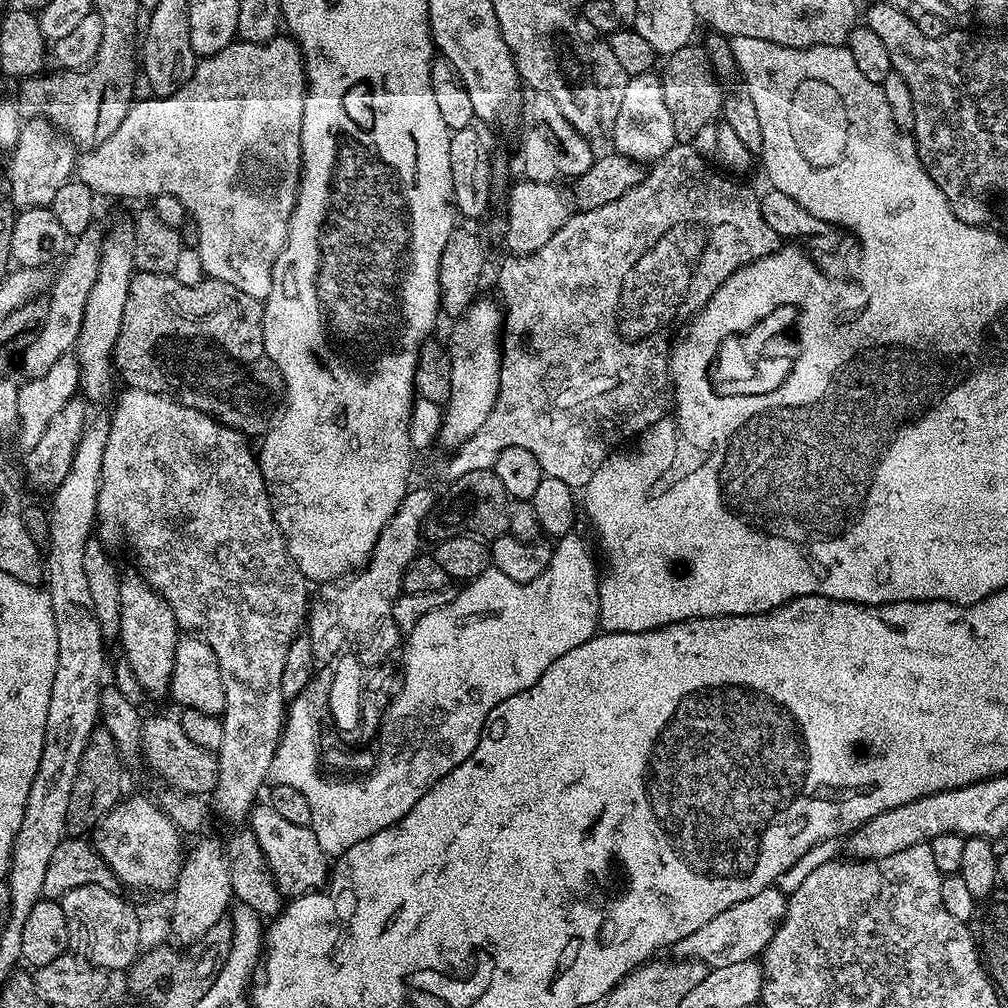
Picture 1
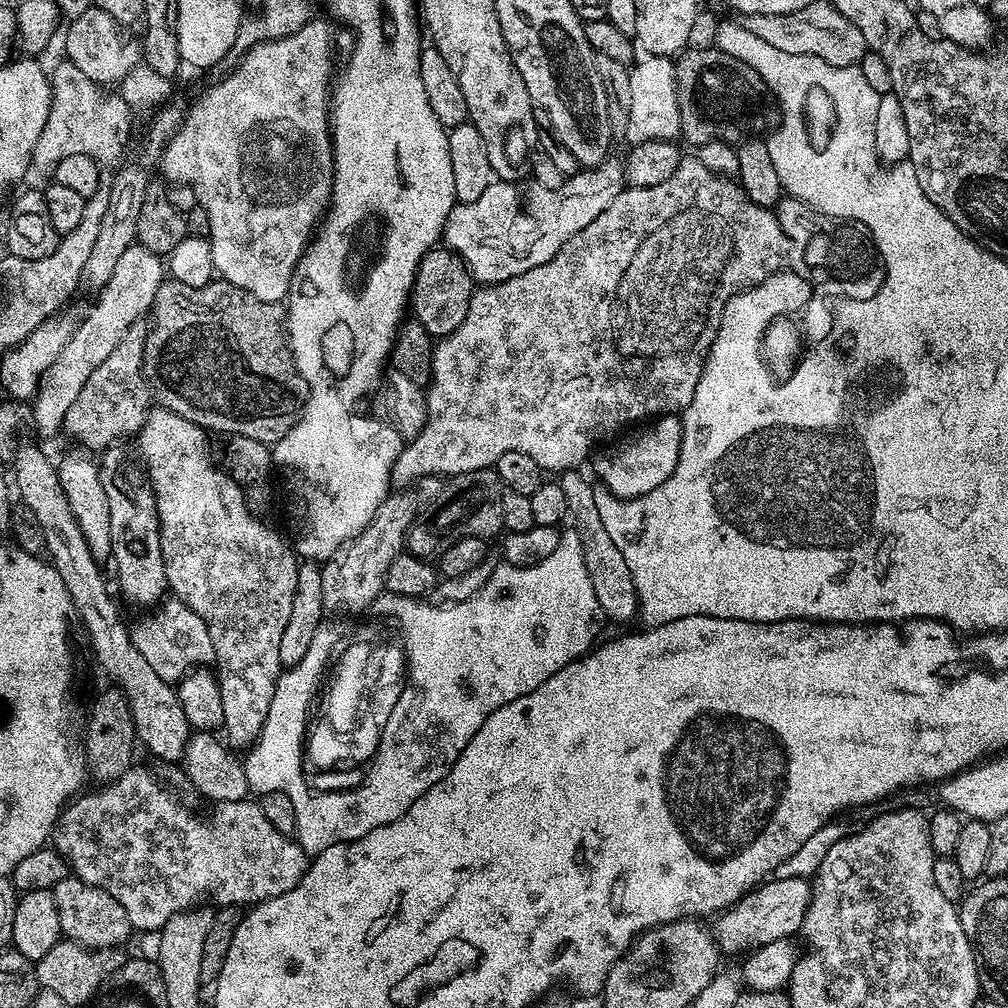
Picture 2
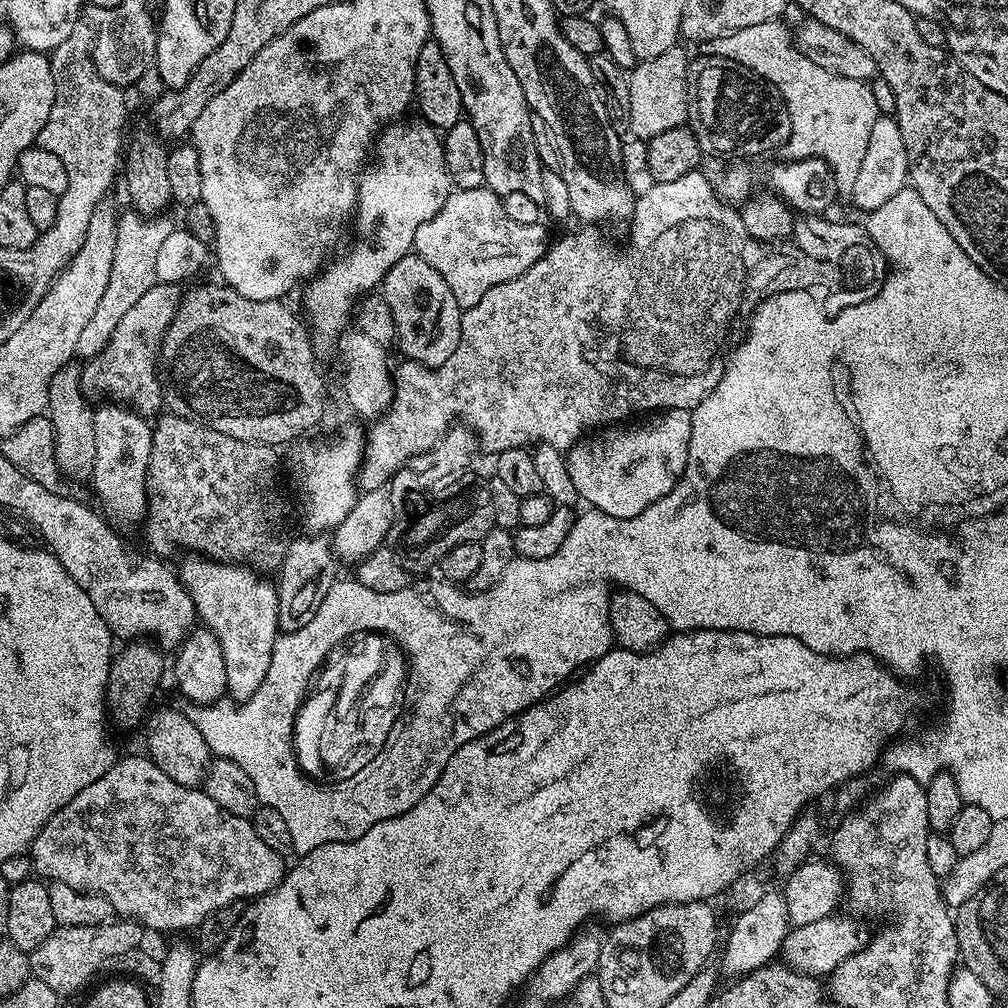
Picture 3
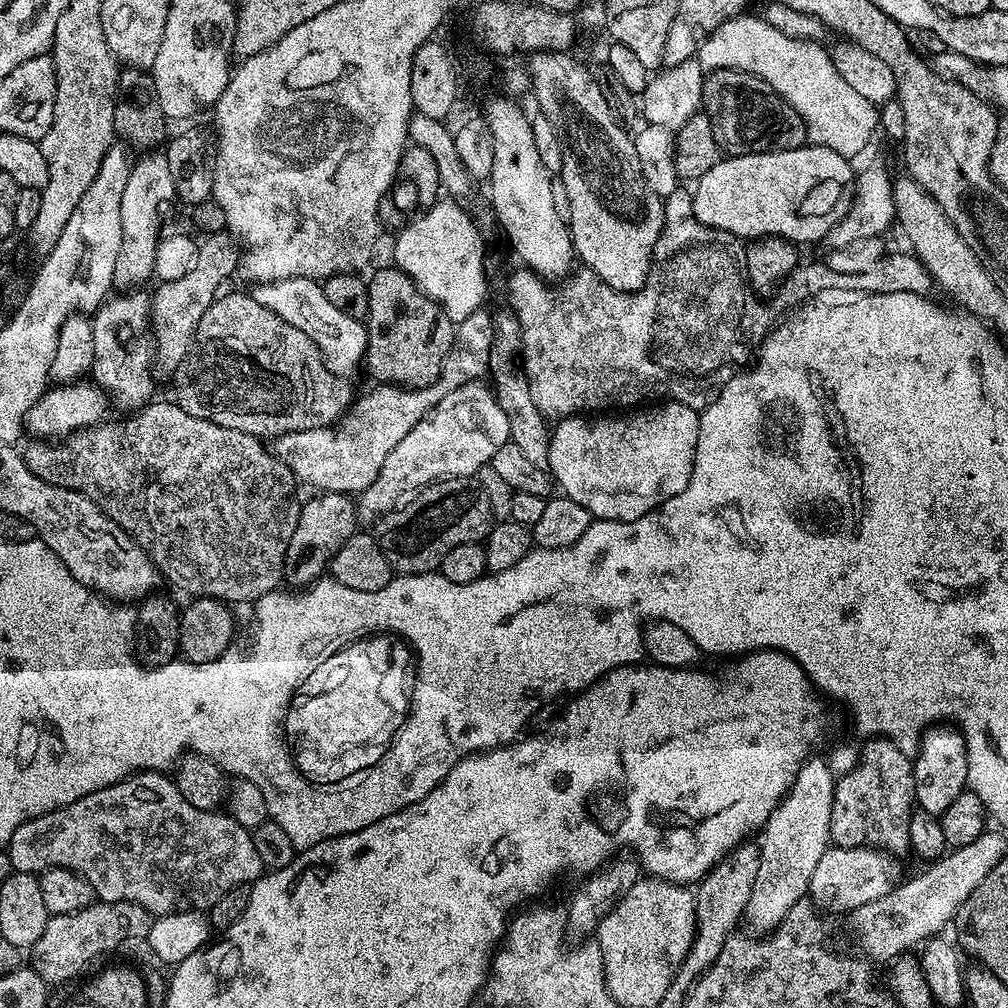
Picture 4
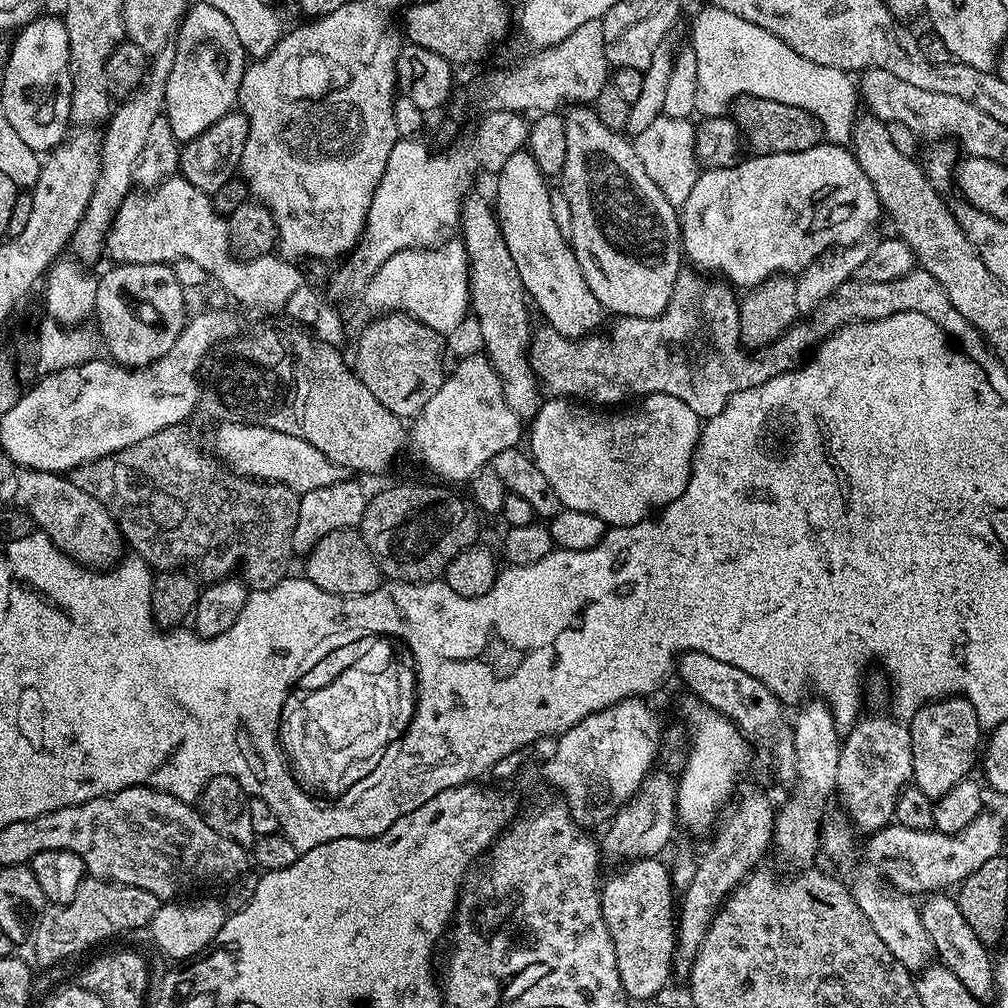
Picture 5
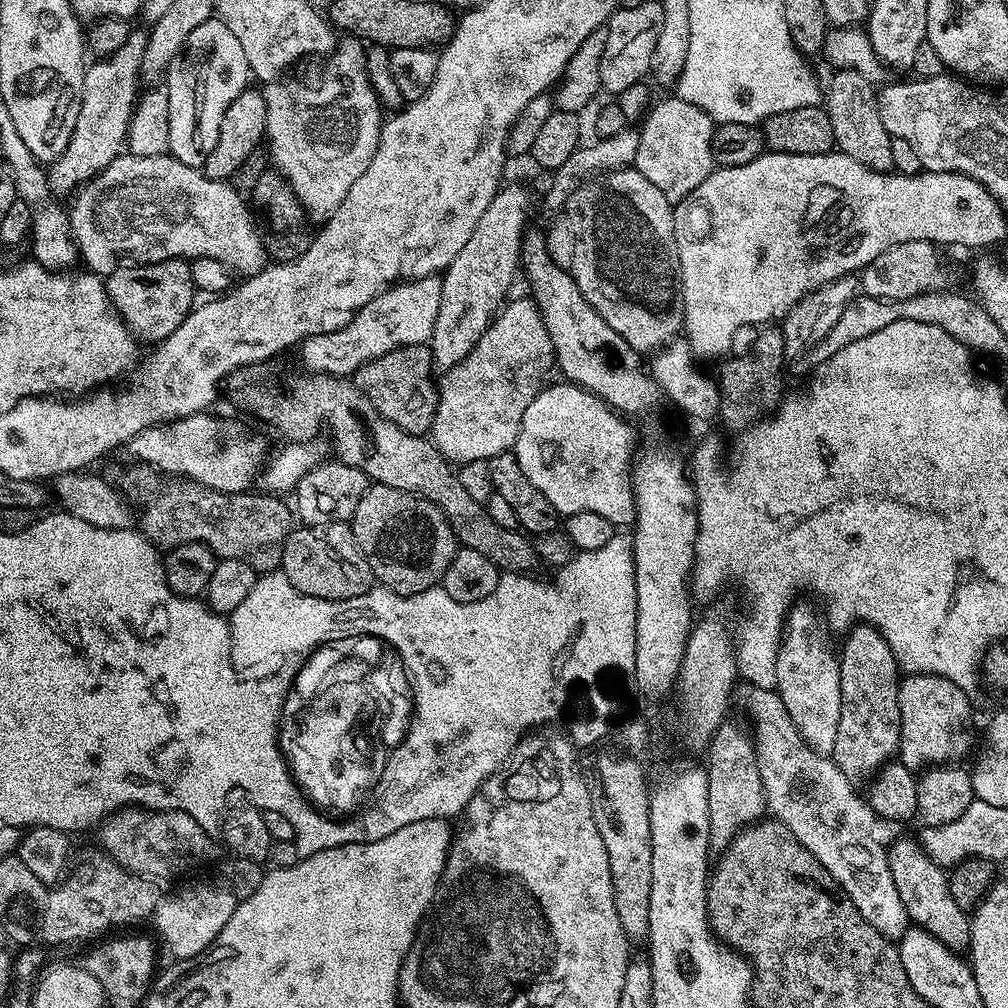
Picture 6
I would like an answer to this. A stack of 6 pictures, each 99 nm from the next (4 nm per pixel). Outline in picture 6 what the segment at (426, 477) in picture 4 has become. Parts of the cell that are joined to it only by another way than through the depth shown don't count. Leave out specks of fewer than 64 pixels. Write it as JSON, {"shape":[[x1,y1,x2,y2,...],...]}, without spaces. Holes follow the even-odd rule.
{"shape":[[511,300,501,307,494,323,484,331,482,338,478,338,463,362,447,369,441,375,444,376,441,380,439,377,430,439,444,459,453,465,459,466,475,460,489,461,498,454,515,449,518,430,522,426,522,414,526,414,526,406,530,406,530,402,534,402,539,394,545,383,544,375,553,371,556,351,535,300]]}

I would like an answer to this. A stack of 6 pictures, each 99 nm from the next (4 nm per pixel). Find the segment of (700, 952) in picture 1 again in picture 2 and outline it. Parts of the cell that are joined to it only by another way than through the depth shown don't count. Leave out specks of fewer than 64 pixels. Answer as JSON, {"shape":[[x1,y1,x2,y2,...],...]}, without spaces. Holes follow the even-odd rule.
{"shape":[[779,876,763,881,751,892,746,892,731,908,715,917,714,939,721,953,743,953,761,944,795,937,795,932,797,935,803,929,808,903,812,900,811,883,800,876]]}

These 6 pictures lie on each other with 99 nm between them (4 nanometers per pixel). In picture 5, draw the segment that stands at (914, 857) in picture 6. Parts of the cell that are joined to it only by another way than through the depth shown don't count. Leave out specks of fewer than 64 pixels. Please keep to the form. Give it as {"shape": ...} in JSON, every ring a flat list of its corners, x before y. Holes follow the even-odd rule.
{"shape":[[943,891,934,892,923,897,919,905,922,926,926,926,926,934,930,934,930,942,935,959,974,994,974,998,985,1002,991,1001,996,995,996,971,994,969,994,956,989,945,983,944,974,934,974,929,966,918,962,918,962,910,958,910,955,899]]}

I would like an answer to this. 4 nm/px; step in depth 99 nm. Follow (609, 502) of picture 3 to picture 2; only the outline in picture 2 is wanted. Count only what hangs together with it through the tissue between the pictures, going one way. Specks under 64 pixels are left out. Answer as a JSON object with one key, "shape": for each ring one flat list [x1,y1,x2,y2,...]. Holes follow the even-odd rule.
{"shape":[[656,418,651,424,651,428,644,432,645,436,636,436,633,440,626,441,624,447,606,453,596,464,596,472,600,475,599,483,622,500,632,500,654,490,662,482,666,482,666,478,674,474,674,466,678,466,678,454,684,433,683,423,676,418]]}

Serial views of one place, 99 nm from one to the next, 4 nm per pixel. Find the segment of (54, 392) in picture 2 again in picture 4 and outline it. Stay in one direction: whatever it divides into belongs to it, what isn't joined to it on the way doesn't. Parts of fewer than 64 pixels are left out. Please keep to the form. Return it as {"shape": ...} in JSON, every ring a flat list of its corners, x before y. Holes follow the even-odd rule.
{"shape":[[152,150,133,163,126,190,122,194,122,250,118,250,118,263,114,266,114,284,117,289,128,290,140,286,143,280,154,276,154,254,162,239,160,215,171,200,177,199,174,177,170,175,170,162,165,153]]}

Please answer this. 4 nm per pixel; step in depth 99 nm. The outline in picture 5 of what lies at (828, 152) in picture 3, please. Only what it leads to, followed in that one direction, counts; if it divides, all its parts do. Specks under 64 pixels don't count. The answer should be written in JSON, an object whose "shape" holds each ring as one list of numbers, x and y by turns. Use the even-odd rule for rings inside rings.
{"shape":[[705,6,692,24,690,51,696,59,694,102,701,117,725,115,737,96,770,98,810,113,819,122,827,143,844,146,851,141,852,124,858,115,858,88,849,73,818,66,818,62,794,54,786,42,762,30,762,26,711,6]]}

